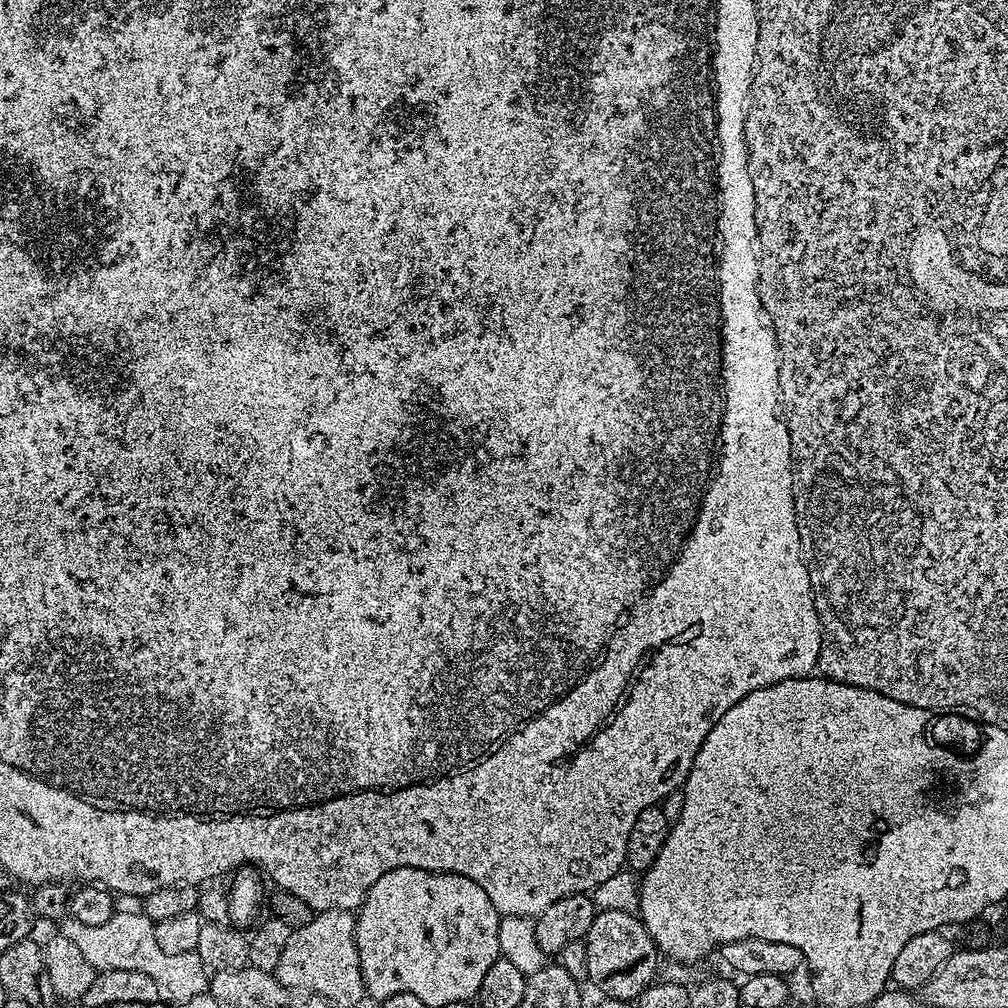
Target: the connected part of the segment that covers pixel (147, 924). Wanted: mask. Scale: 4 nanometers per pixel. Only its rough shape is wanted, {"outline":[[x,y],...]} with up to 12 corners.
{"outline":[[143,912],[60,934],[98,970],[158,981],[181,1004],[209,989],[196,952],[166,954]]}

